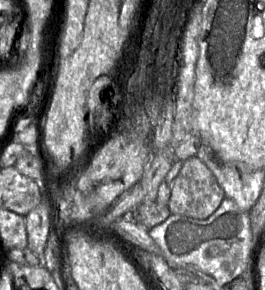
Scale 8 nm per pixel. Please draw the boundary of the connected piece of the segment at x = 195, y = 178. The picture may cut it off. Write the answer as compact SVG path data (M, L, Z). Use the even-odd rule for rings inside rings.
M195 155L183 162L172 186L171 214L195 219L211 216L226 197L210 169Z

